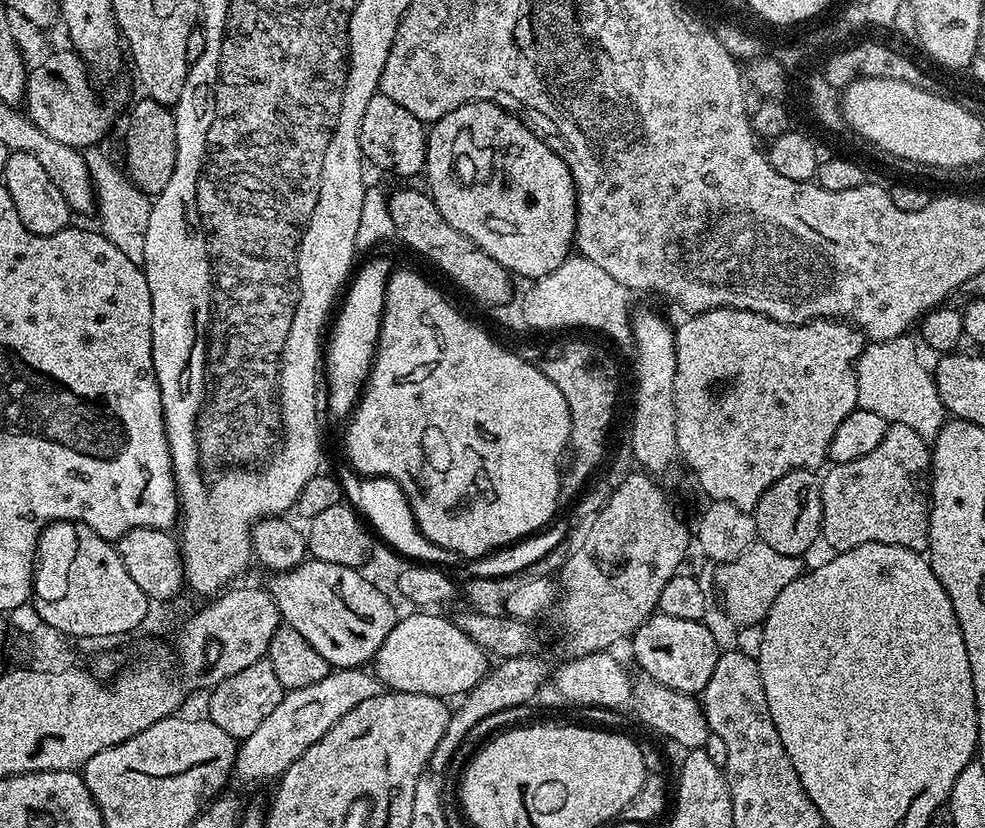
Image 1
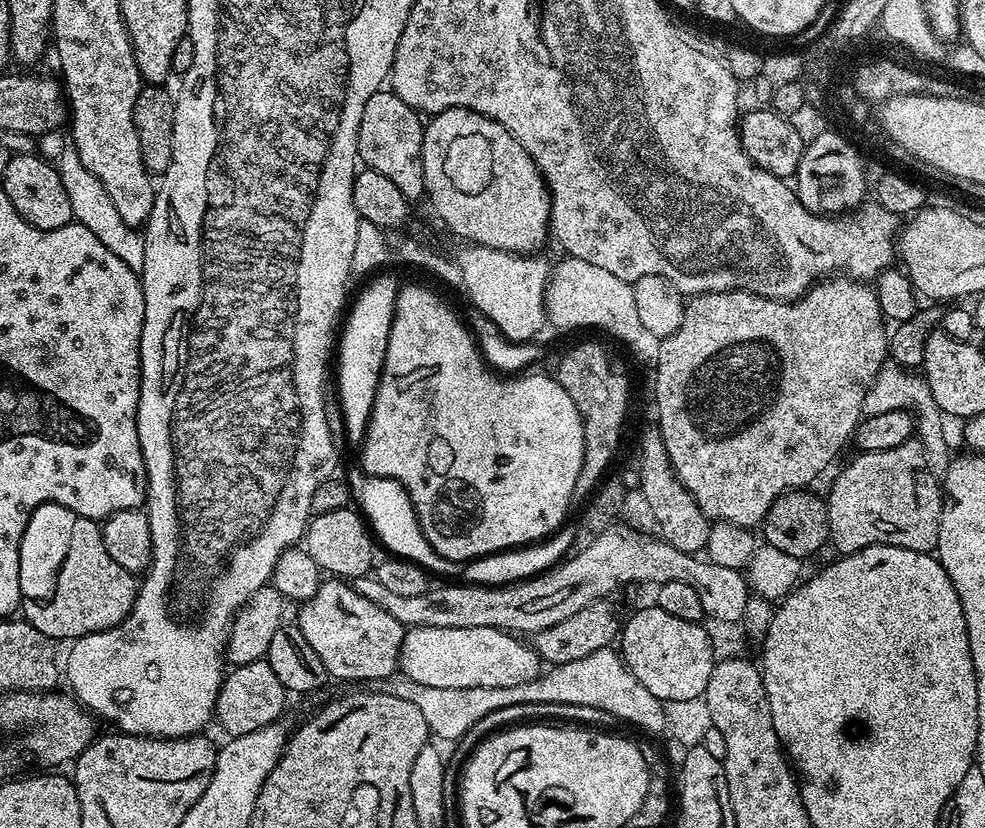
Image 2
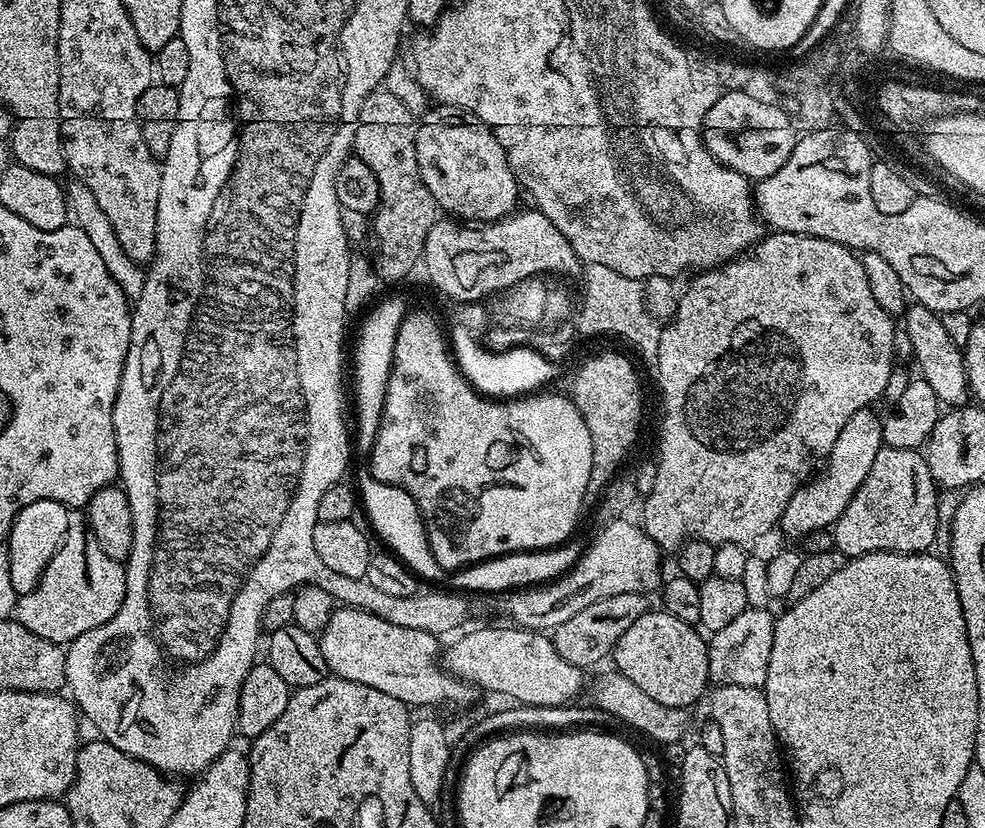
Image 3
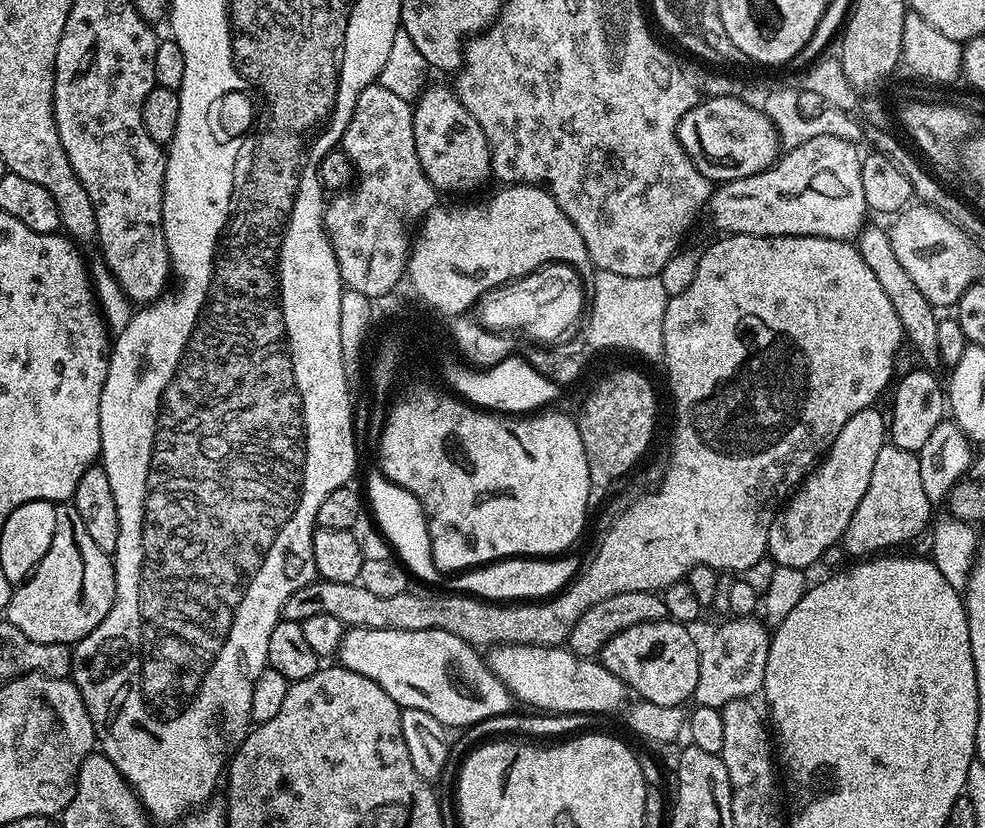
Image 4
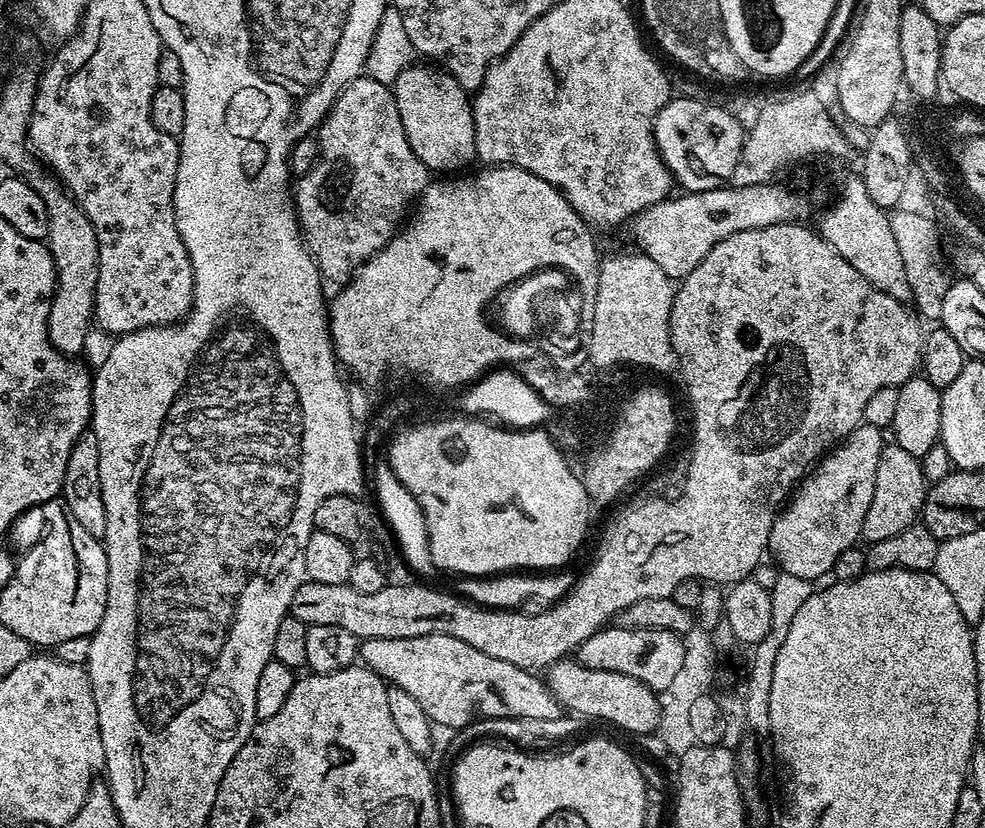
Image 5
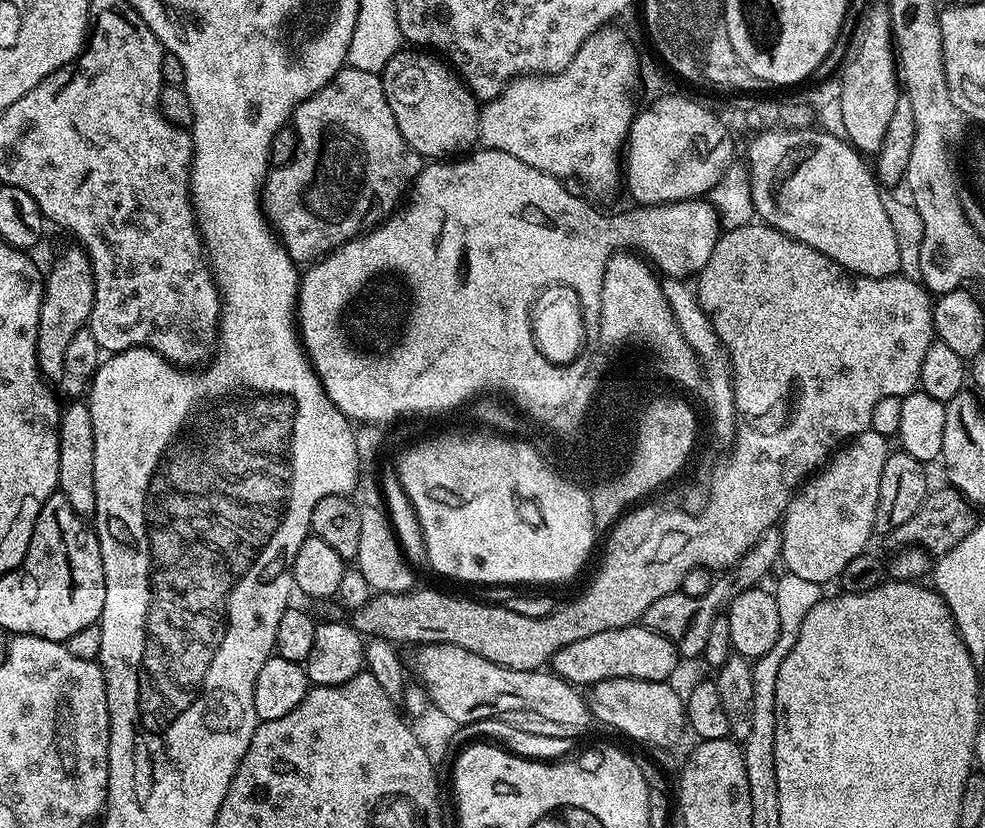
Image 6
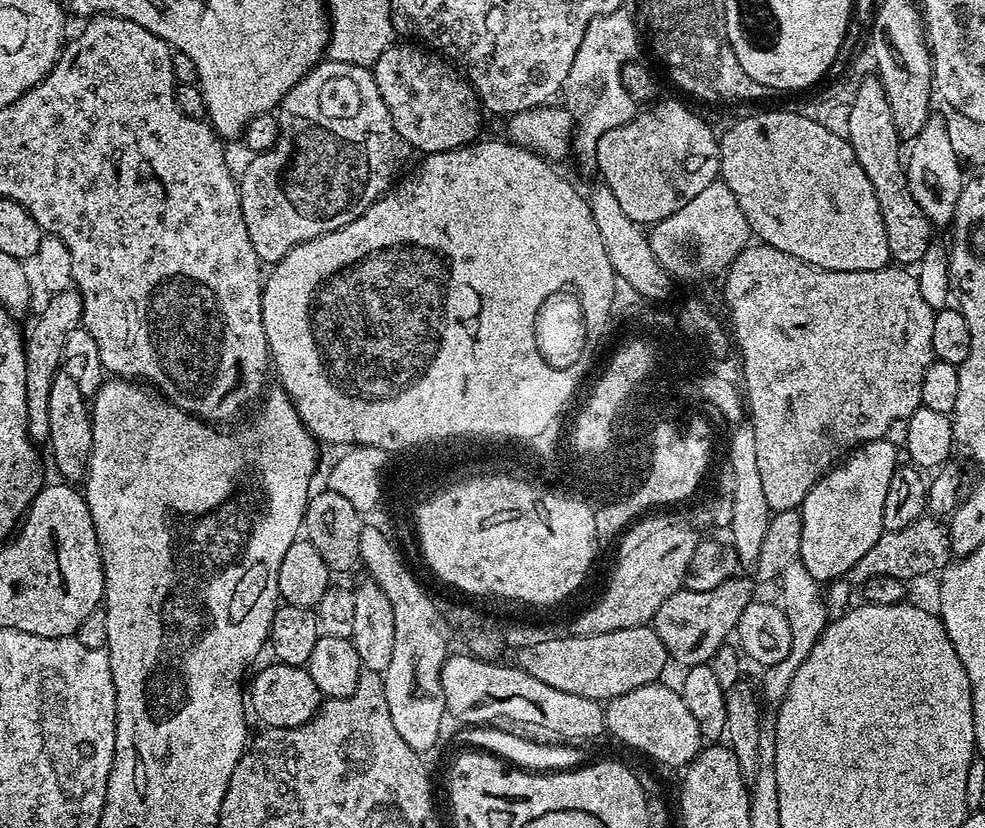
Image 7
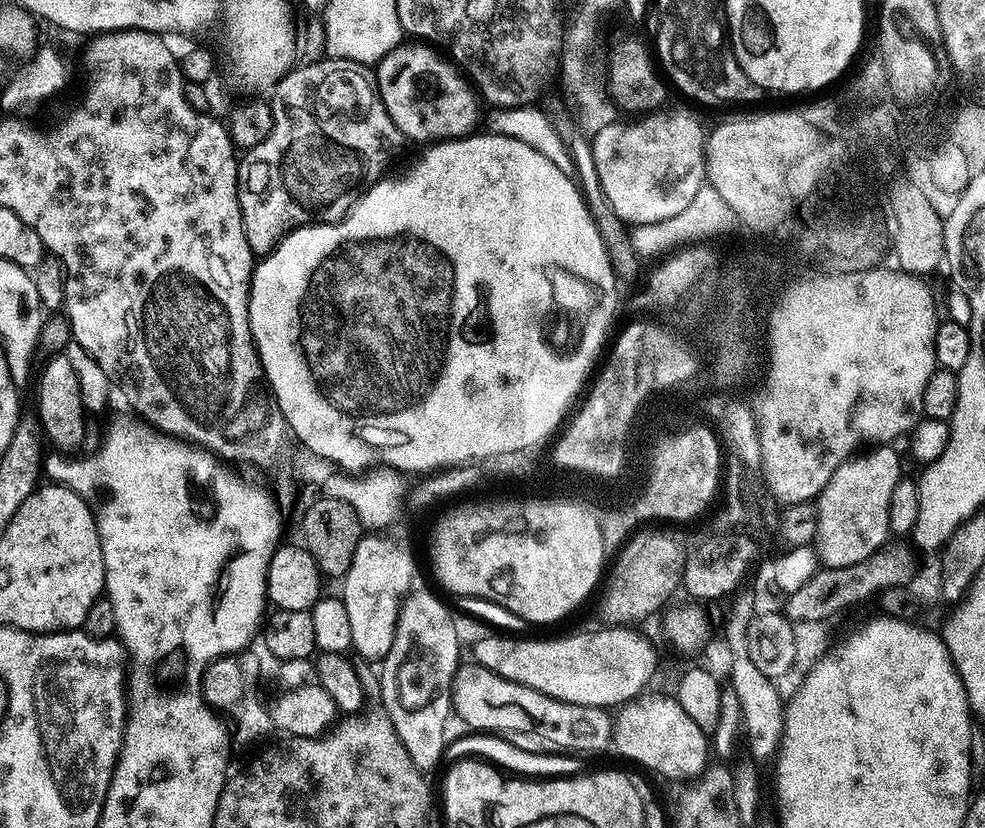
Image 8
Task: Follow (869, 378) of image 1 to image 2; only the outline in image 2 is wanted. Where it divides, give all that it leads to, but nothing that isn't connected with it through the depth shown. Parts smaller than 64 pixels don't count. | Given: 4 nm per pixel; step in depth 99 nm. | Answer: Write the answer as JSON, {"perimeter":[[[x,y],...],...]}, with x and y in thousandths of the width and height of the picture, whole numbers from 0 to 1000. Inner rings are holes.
{"perimeter":[[[902,440],[894,444],[890,463],[886,464],[879,476],[876,486],[876,499],[880,502],[887,500],[899,500],[907,495],[923,494],[930,499],[931,521],[930,527],[937,539],[940,563],[943,564],[944,572],[951,580],[956,580],[962,571],[966,557],[964,539],[958,522],[956,499],[948,486],[947,477],[941,463],[929,450],[922,448],[910,440]]]}

